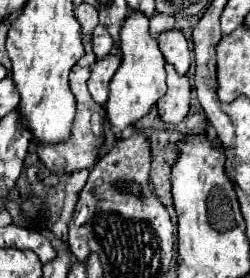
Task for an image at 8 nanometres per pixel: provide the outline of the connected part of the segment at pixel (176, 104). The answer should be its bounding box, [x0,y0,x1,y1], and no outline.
[158,64,190,124]

